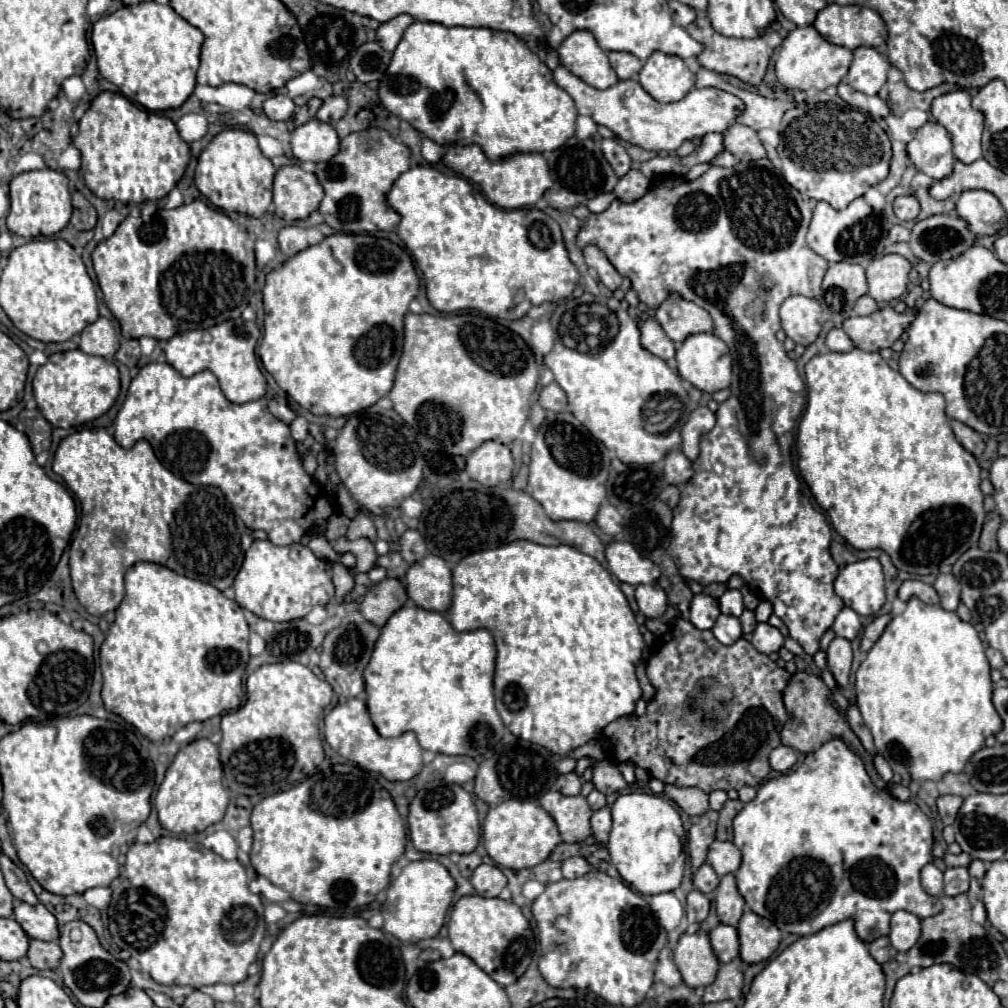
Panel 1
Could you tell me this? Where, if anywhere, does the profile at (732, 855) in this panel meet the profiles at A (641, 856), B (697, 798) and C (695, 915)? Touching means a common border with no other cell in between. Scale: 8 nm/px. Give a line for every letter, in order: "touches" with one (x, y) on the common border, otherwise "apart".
A: apart
B: apart
C: apart

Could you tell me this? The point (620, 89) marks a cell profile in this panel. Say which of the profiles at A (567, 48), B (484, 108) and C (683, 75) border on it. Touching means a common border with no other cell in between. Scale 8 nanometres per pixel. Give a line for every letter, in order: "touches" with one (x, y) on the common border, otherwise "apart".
A: touches (586, 82)
B: touches (566, 92)
C: touches (666, 102)

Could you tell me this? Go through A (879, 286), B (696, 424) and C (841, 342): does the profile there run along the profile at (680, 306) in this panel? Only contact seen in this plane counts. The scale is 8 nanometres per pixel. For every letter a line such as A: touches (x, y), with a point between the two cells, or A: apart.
A: apart
B: apart
C: apart

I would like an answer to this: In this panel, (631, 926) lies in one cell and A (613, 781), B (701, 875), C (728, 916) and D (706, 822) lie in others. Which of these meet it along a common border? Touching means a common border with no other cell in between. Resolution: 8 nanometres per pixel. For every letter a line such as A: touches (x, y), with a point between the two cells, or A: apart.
A: apart
B: apart
C: apart
D: apart

